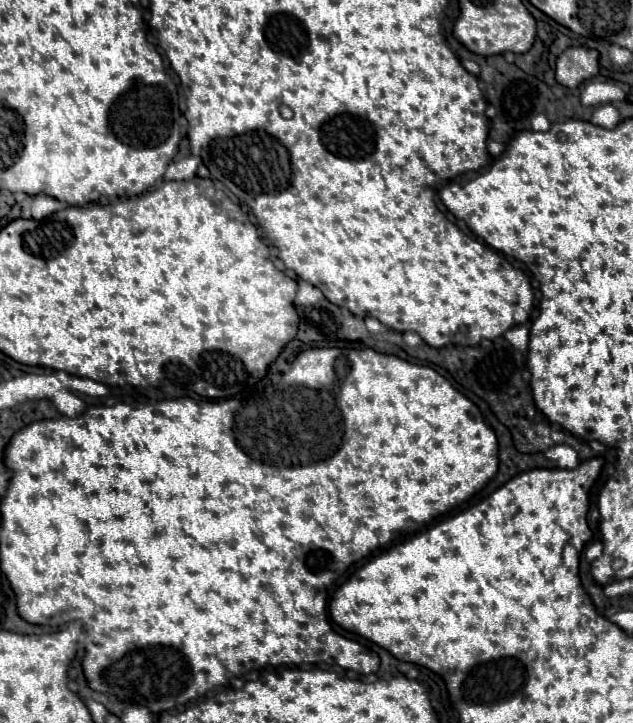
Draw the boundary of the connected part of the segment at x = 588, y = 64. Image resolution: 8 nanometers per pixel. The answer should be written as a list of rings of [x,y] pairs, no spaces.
[[[569,47],[565,49],[555,63],[555,79],[563,87],[575,89],[585,79],[591,79],[599,73],[599,53],[587,47]]]

